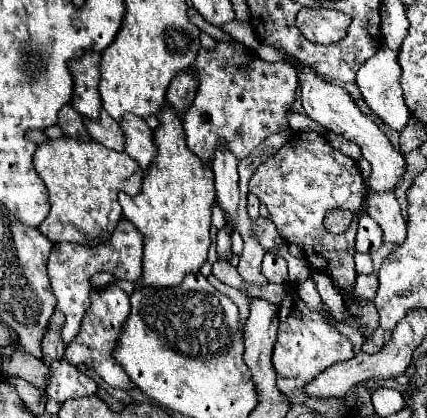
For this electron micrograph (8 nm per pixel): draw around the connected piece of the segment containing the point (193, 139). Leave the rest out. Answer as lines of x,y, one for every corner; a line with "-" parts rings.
218,42
212,52
200,48
192,66
198,70
200,86
182,122
188,148
204,162
212,162
212,152
222,138
240,160
246,158
266,136
288,126
286,112
294,100
298,84
298,72
290,64
262,62
262,58
250,54
244,44

